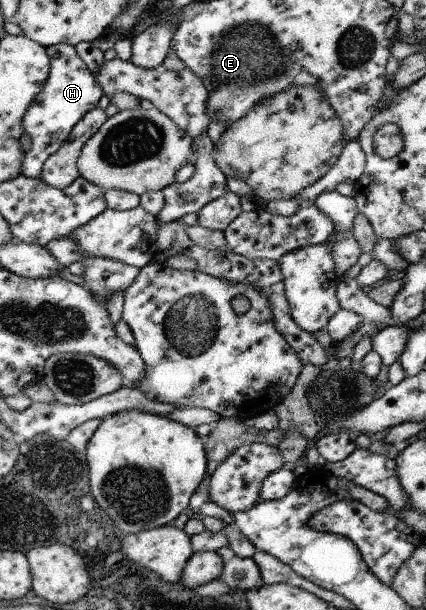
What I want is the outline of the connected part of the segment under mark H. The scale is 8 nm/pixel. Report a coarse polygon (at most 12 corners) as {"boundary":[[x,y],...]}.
{"boundary":[[74,47],[45,48],[49,78],[28,106],[20,174],[44,162],[98,106],[100,84]]}

